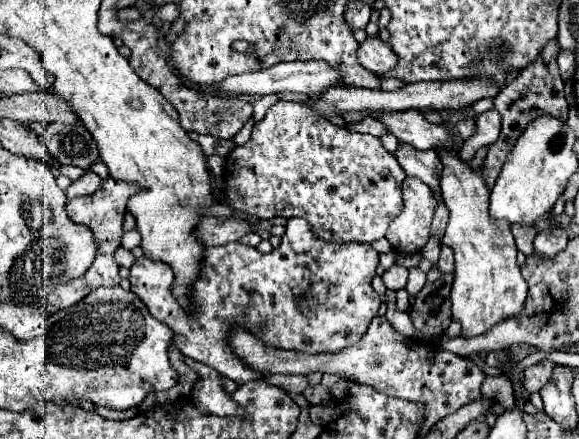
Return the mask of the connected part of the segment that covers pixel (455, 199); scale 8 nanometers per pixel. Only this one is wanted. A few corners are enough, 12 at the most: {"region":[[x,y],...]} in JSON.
{"region":[[446,148],[442,244],[464,338],[522,310],[528,284],[482,166]]}

